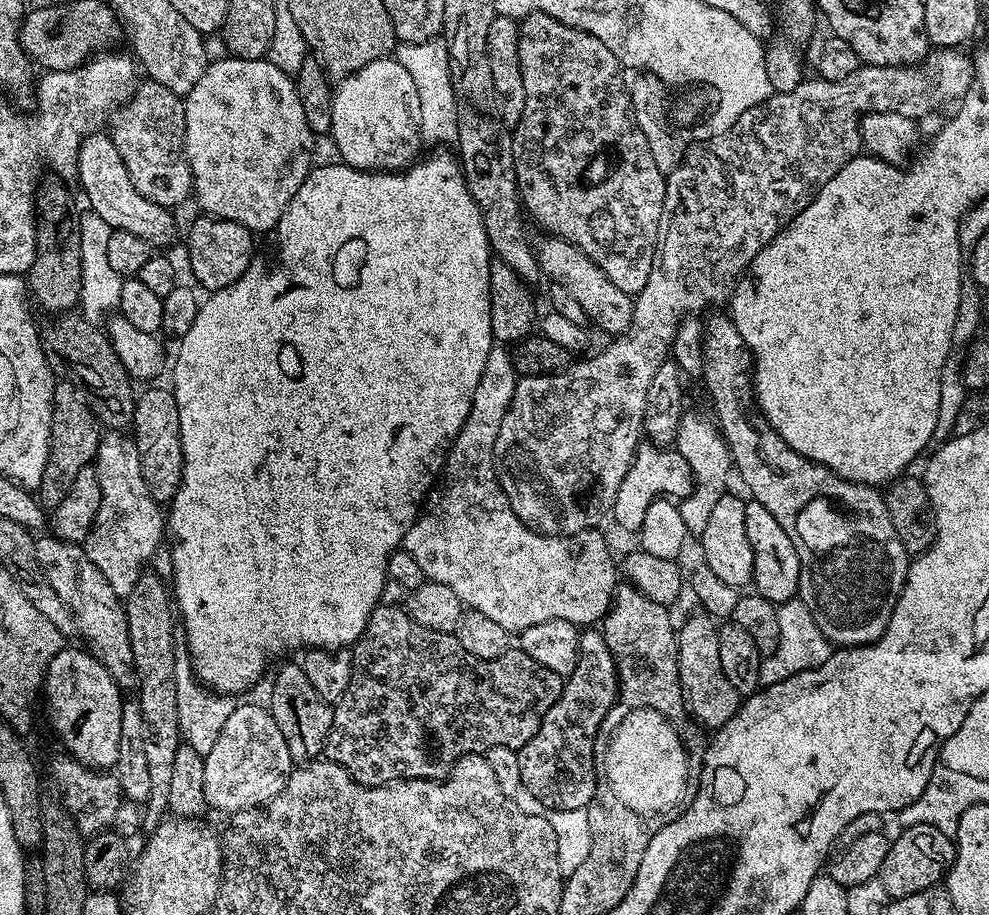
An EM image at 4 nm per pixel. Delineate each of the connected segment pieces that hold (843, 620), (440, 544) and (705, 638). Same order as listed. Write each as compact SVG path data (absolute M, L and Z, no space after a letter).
M709 315L703 321L704 326L704 370L702 373L702 381L704 380L704 388L708 391L708 396L712 399L712 406L716 410L714 415L715 423L718 425L720 435L724 437L724 441L728 443L728 449L732 452L732 463L735 471L740 471L740 476L744 479L744 484L749 488L751 499L762 502L762 506L766 506L766 510L770 510L770 514L774 514L774 518L778 518L778 522L782 522L782 530L786 530L786 534L790 534L790 538L794 542L794 546L798 550L798 558L800 559L800 590L798 593L799 600L808 607L810 614L814 614L814 622L818 622L818 630L822 630L822 634L833 646L843 646L845 648L856 648L859 644L873 644L881 634L886 630L886 626L892 617L892 611L896 605L896 597L900 595L904 588L904 581L908 579L908 566L910 563L910 553L904 549L904 544L898 538L898 534L894 530L894 522L888 513L888 506L883 495L880 496L875 487L867 484L855 484L852 480L843 480L838 474L834 474L826 466L822 466L818 462L814 462L810 458L806 458L802 454L798 454L798 450L791 448L782 437L770 426L770 422L761 414L760 409L756 407L756 394L754 391L754 361L750 346L746 346L746 338L742 338L742 334L738 334L738 326L733 322L731 315L724 316Z
M494 346L490 350L490 354L486 354L486 366L482 369L482 378L478 378L478 390L474 390L474 398L470 402L470 414L466 414L462 430L457 434L456 441L449 447L444 466L440 470L440 475L432 491L428 494L428 499L424 502L420 515L404 535L402 548L403 551L412 555L414 562L418 562L418 566L422 566L428 580L438 582L442 586L450 586L450 590L454 590L461 605L467 606L473 612L486 614L486 618L498 622L498 626L502 626L509 634L519 634L522 630L534 626L538 622L550 622L551 620L565 620L577 626L592 626L595 625L592 624L595 620L596 623L603 621L604 617L608 615L618 587L618 579L616 580L618 568L617 565L616 568L612 565L612 552L608 549L603 534L600 533L600 530L579 532L576 536L543 536L540 532L535 532L533 528L528 528L518 518L518 514L514 514L502 486L496 480L496 467L492 464L492 447L498 438L498 426L502 426L502 418L506 418L506 410L514 398L518 379L517 361L514 359L513 353L511 356L508 352L511 351L507 347Z
M697 611L697 616L692 616L684 625L680 624L678 628L679 646L678 658L680 659L680 684L683 692L683 703L688 703L688 712L700 724L705 724L709 730L721 728L734 714L740 709L742 697L730 682L726 682L726 674L722 674L722 658L718 658L718 638L720 629L717 621L709 616L707 612Z

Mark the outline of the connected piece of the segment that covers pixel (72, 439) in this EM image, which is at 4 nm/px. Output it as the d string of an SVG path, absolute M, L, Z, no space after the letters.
M61 379L52 399L50 454L46 458L46 470L42 470L42 482L38 489L38 499L45 509L56 508L58 502L66 498L70 486L74 486L74 478L78 478L78 473L95 461L101 435L102 425L92 405L88 403L87 392Z

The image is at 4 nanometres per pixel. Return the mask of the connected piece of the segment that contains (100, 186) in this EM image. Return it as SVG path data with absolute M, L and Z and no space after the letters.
M101 130L80 142L75 179L80 180L80 188L88 199L87 207L98 218L102 218L112 229L130 230L138 238L146 238L153 246L168 244L176 236L176 224L172 221L173 213L169 209L150 202L134 186L122 158L114 147L111 135Z

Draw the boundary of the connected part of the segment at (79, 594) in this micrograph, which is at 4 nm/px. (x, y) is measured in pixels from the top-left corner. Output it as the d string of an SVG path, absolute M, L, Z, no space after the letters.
M55 534L39 537L36 540L36 557L40 568L46 574L50 586L66 602L72 612L75 631L84 635L83 643L87 651L99 660L100 665L117 678L131 677L132 651L130 650L130 634L121 597L114 594L110 582L102 578L102 572L90 558L84 554L80 544L72 544L68 540L59 540Z

